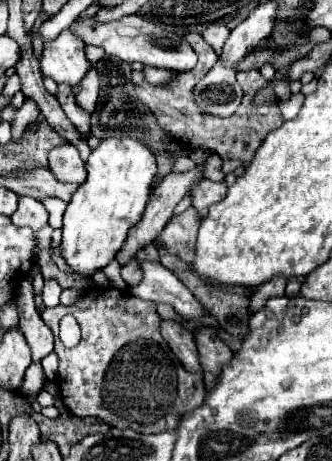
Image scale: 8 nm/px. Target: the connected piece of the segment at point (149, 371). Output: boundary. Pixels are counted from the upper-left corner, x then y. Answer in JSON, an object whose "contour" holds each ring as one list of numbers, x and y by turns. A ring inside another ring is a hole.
{"contour":[[93,289,83,293,83,297,79,297,69,307,59,305,55,309,45,309,41,317,55,335,55,353,59,355,57,383,61,389,61,399,73,415,99,417,107,425,117,429,127,429,127,423,129,423,135,431,159,433,159,431,177,429,177,423,181,421,181,417,197,409,205,401,203,375,185,371,181,361,173,355,173,351,169,349,169,345,159,333,161,317,157,313,157,305,153,305,151,301,137,299,133,295,127,295,127,291,121,291,121,289],[65,315,73,315,81,327,81,343,73,349,63,347,59,339,59,321]]}

